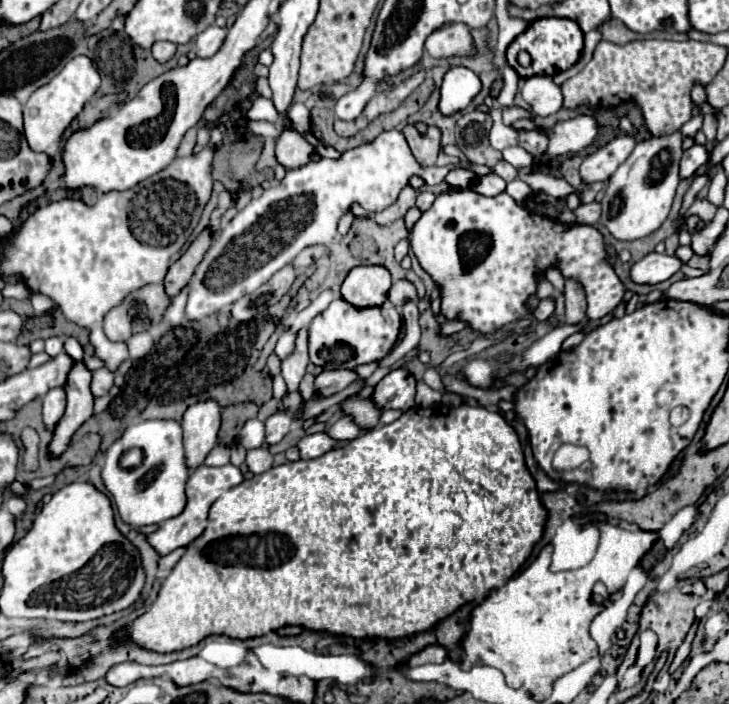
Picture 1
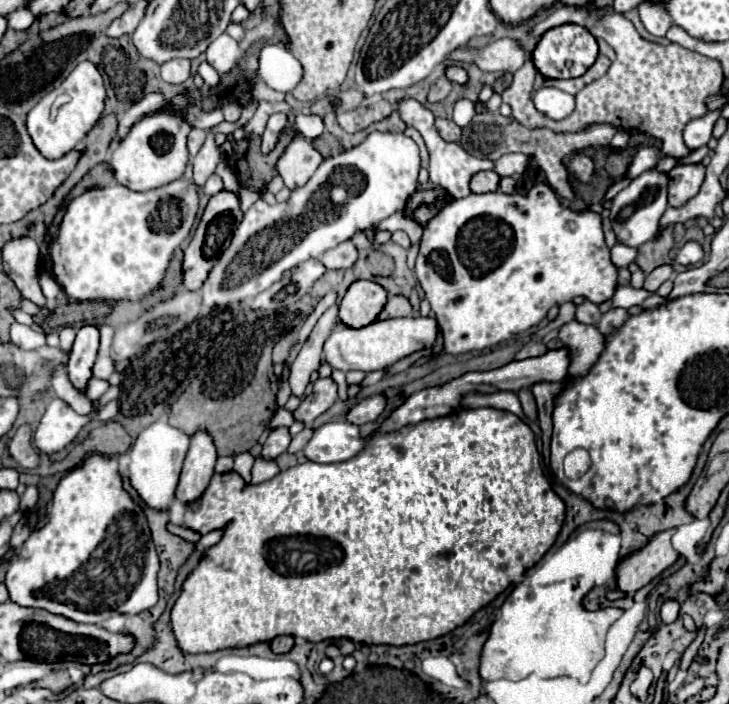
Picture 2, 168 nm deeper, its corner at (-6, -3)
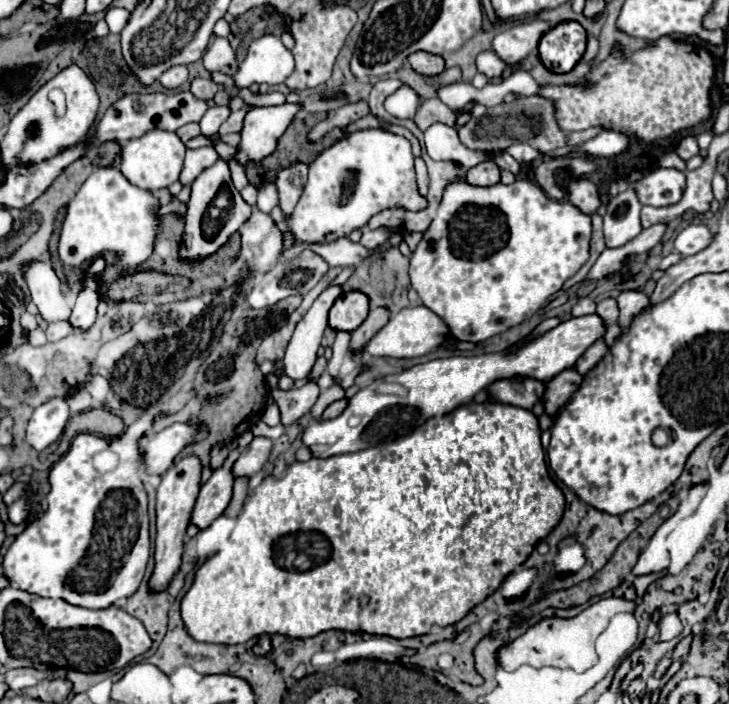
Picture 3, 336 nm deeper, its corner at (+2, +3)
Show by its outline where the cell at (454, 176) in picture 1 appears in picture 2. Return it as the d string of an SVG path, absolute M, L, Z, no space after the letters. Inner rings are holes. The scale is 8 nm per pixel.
M480 171L472 177L470 189L472 193L490 193L498 189L498 183L500 183L500 177L494 171Z

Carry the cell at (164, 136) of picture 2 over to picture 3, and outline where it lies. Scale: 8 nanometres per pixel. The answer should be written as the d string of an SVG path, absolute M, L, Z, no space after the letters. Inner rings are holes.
M160 129L148 131L146 135L122 145L120 171L132 185L136 185L140 189L150 189L150 191L164 189L164 187L170 187L172 183L178 181L180 171L182 171L182 163L184 163L184 153L186 153L186 147L176 133L160 131Z

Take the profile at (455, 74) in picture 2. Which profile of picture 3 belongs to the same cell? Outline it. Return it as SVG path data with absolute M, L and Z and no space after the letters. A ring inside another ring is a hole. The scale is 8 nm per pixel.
M424 51L412 53L412 57L408 57L408 63L420 75L438 75L444 71L444 59L440 55L432 55Z

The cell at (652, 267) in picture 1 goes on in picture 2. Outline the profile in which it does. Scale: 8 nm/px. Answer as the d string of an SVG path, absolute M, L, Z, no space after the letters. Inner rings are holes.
M688 241L678 253L676 253L676 259L674 263L678 265L696 265L698 261L702 261L702 247L700 243L694 243L694 241Z

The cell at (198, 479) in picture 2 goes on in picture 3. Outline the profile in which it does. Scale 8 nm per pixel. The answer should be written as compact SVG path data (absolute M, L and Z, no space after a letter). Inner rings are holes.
M186 457L180 463L172 465L164 475L158 487L158 501L156 501L156 553L154 553L154 571L150 575L148 587L154 593L160 589L168 589L168 581L178 573L182 553L184 553L184 535L190 523L190 513L194 509L198 491L200 491L200 473L202 465L198 457Z

